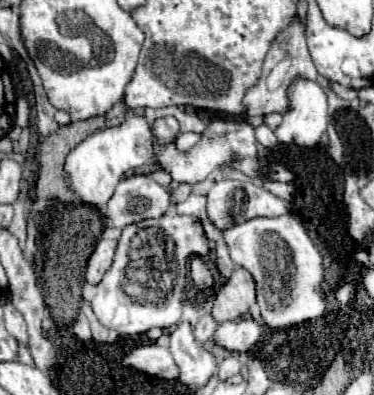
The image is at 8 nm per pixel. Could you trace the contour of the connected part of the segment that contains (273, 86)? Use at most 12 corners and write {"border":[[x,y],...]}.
{"border":[[305,21],[273,41],[259,81],[243,97],[253,127],[287,111],[295,77],[317,79]]}

